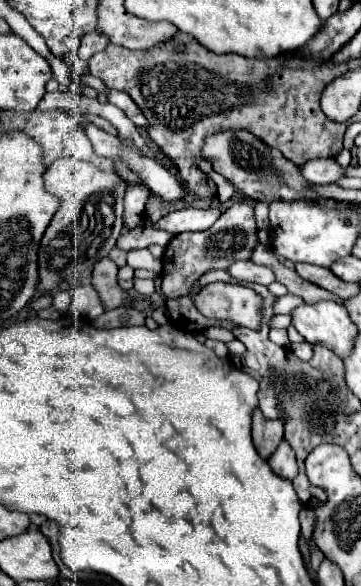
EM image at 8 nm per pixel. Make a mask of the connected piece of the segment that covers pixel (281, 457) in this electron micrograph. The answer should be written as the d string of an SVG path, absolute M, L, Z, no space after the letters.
M281 440L279 448L269 456L269 466L273 468L275 474L293 480L297 476L297 464L295 464L295 452L289 448L285 440Z

